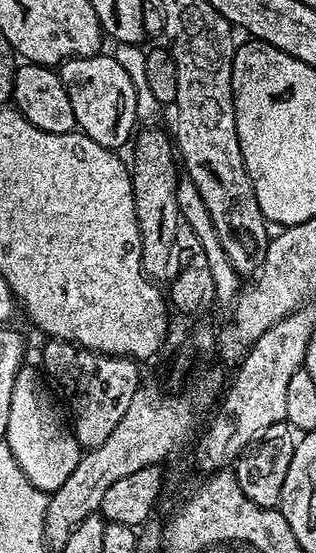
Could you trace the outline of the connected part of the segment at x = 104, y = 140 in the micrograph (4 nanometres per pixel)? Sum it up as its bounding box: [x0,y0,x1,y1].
[60,54,139,150]

